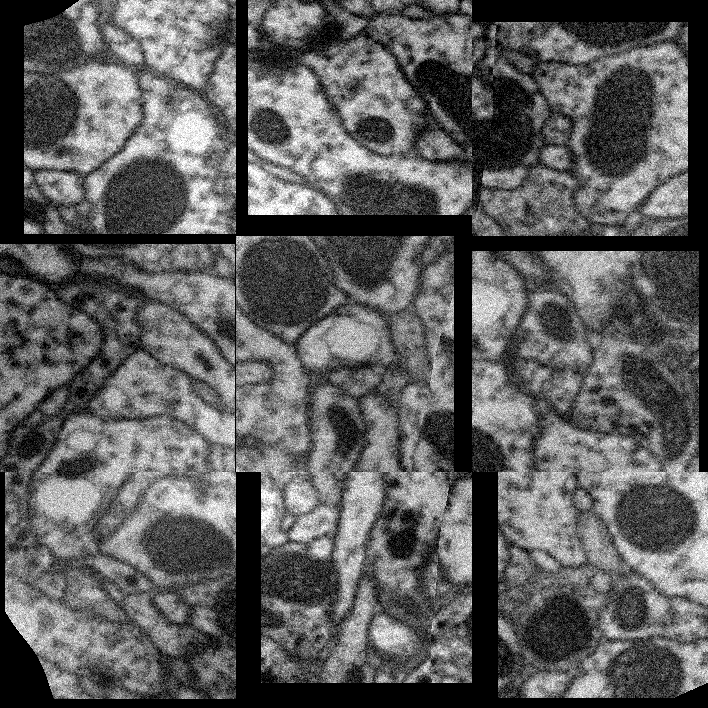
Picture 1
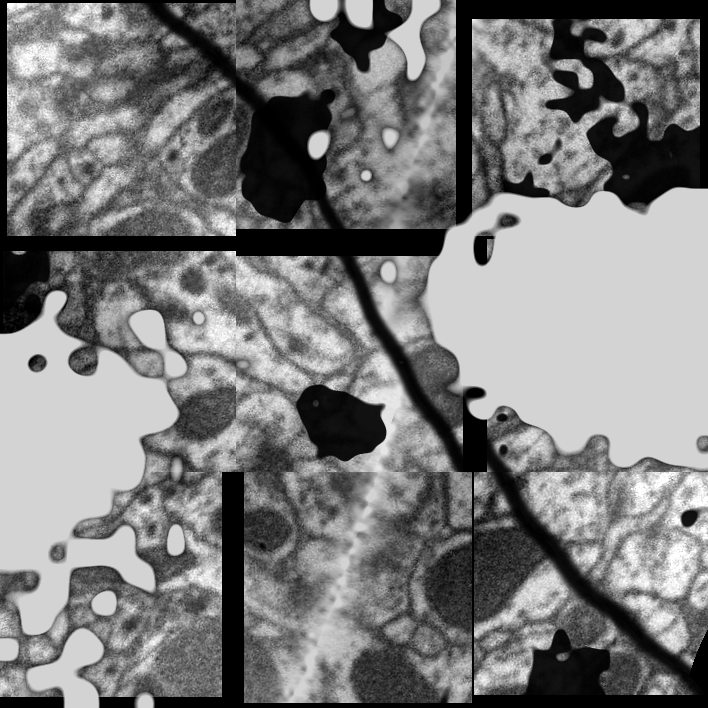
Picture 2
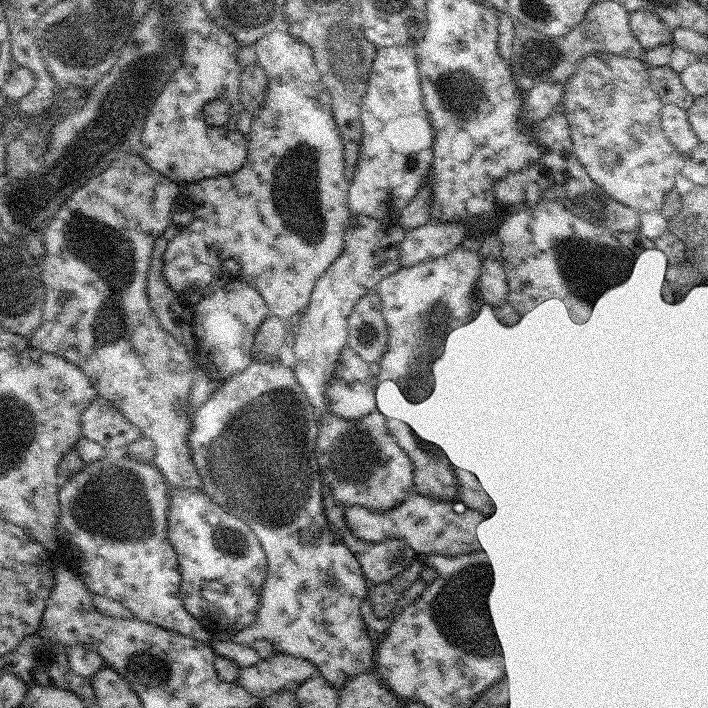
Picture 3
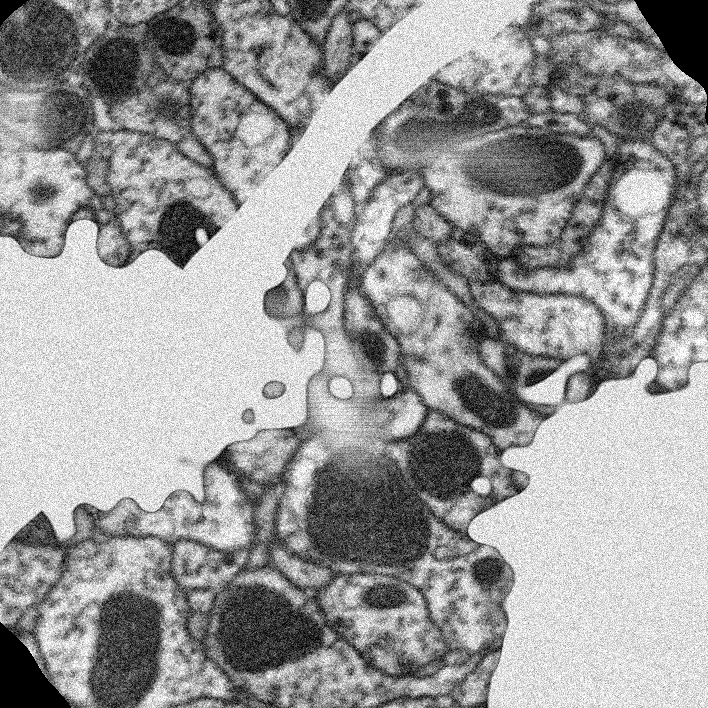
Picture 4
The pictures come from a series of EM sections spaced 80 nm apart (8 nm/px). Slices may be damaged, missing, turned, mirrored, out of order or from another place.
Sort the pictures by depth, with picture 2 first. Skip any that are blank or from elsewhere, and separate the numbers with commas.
2, 1, 4, 3

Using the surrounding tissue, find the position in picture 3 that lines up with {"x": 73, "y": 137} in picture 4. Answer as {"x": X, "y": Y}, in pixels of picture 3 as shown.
{"x": 253, "y": 25}

